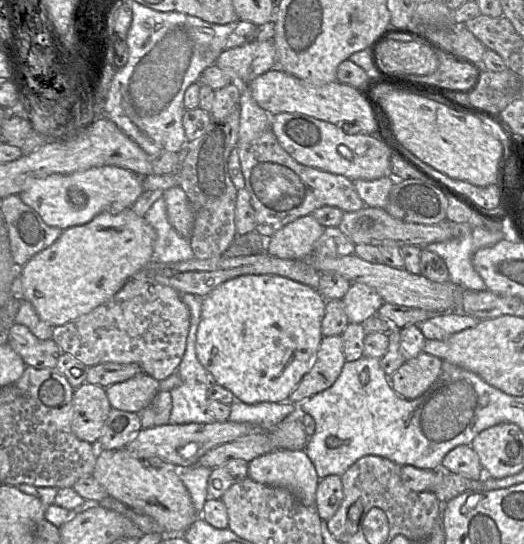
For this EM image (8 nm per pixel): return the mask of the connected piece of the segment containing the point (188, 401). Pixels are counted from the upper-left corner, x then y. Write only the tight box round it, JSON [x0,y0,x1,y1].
[169,294,216,424]

